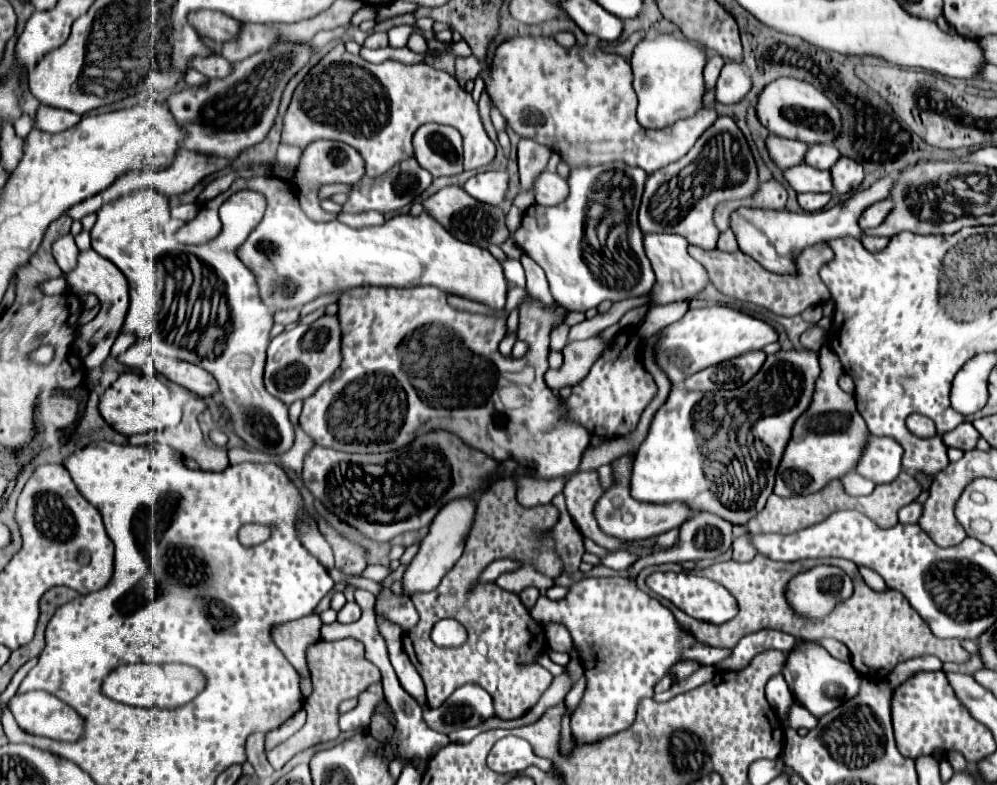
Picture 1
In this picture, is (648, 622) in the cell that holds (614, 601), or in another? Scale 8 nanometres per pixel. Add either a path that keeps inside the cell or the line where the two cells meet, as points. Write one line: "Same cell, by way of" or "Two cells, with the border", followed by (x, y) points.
Same cell, by way of (619, 615)

